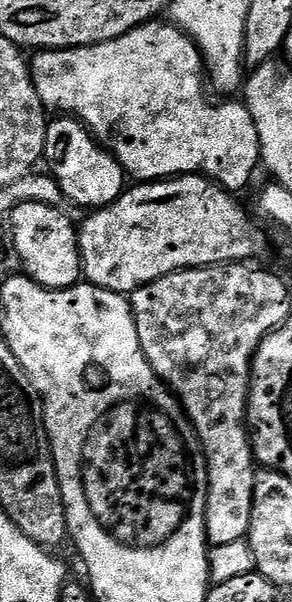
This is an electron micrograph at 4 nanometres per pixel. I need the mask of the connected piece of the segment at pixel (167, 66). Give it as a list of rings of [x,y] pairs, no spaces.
[[[149,22],[138,26],[134,30],[130,30],[126,34],[122,34],[122,38],[111,40],[110,42],[102,42],[94,46],[86,46],[85,48],[57,48],[55,50],[40,50],[35,53],[36,57],[31,57],[30,71],[32,81],[38,90],[38,98],[44,103],[45,109],[51,110],[56,114],[67,114],[76,117],[87,126],[88,131],[97,138],[105,138],[104,136],[117,136],[124,143],[124,156],[122,155],[122,163],[124,171],[129,177],[135,178],[140,182],[150,180],[167,180],[173,176],[187,176],[189,174],[199,174],[207,176],[209,180],[216,181],[221,188],[227,188],[229,192],[239,193],[239,188],[244,188],[252,180],[252,175],[256,172],[256,167],[261,167],[260,159],[260,139],[258,138],[258,130],[254,126],[254,118],[252,117],[251,107],[247,103],[235,104],[234,101],[228,100],[225,104],[215,104],[208,97],[209,89],[206,87],[206,65],[204,57],[201,56],[199,48],[192,38],[184,33],[180,28],[171,22]]]

